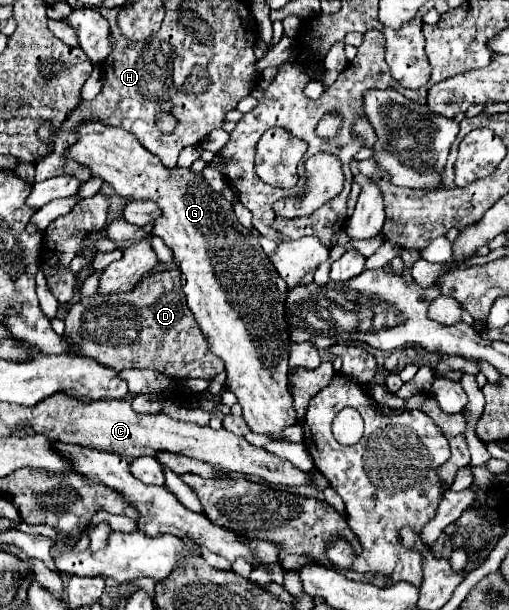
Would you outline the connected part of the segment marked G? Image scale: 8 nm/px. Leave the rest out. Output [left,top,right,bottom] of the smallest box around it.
[67,121,295,439]

